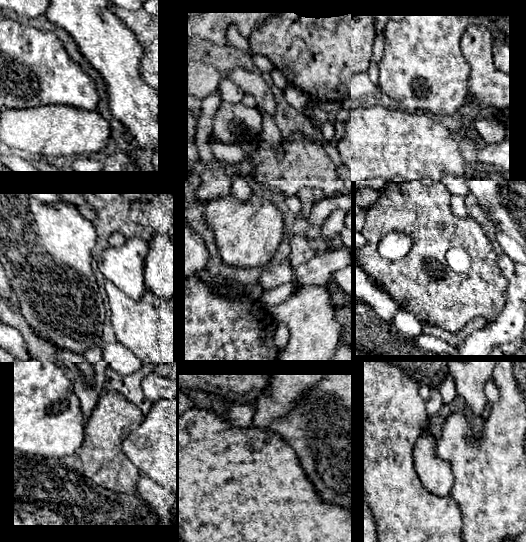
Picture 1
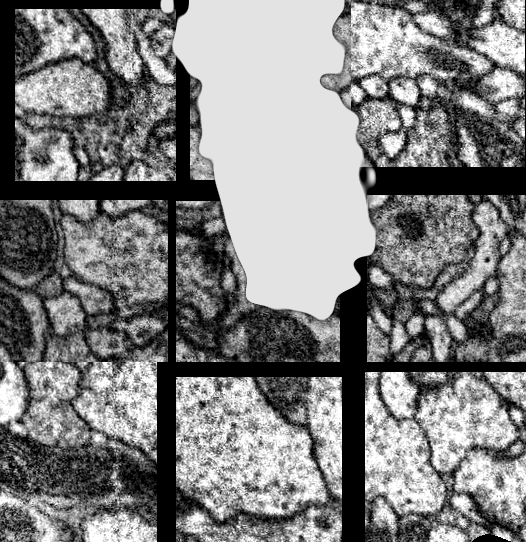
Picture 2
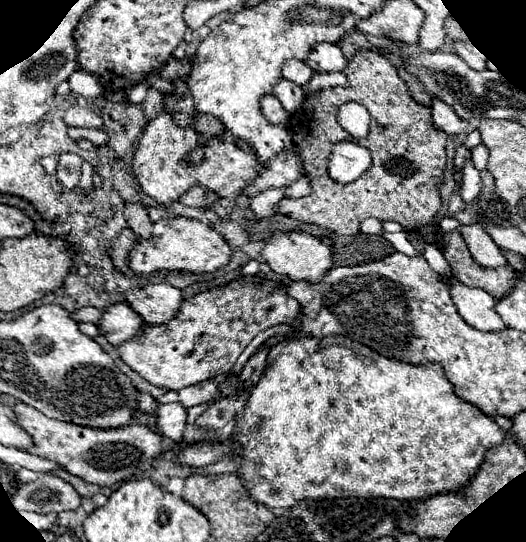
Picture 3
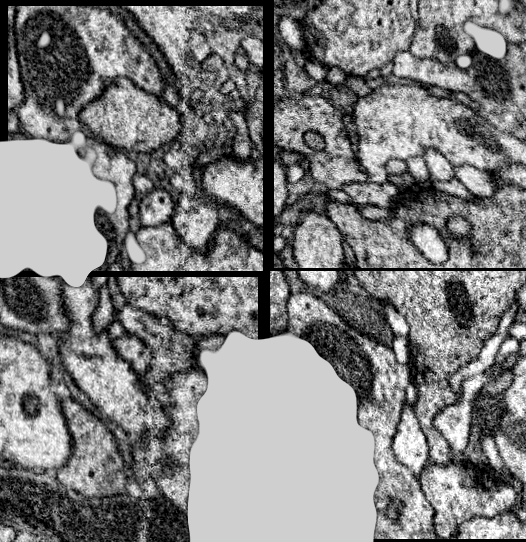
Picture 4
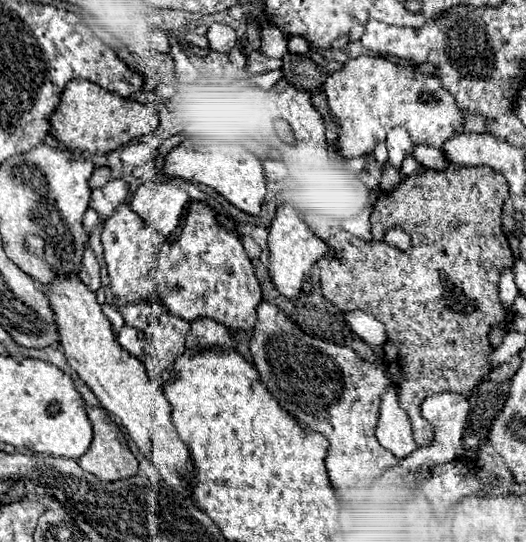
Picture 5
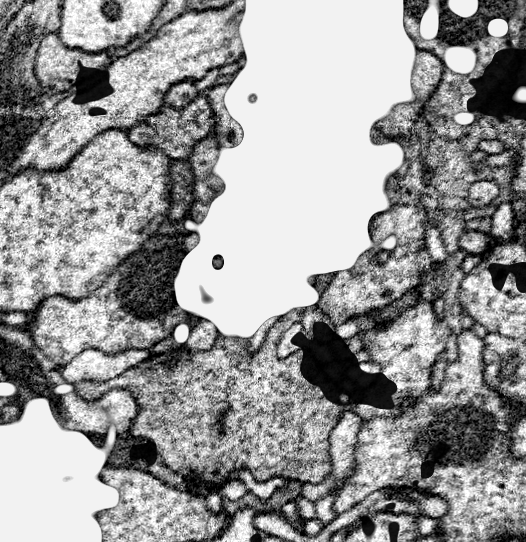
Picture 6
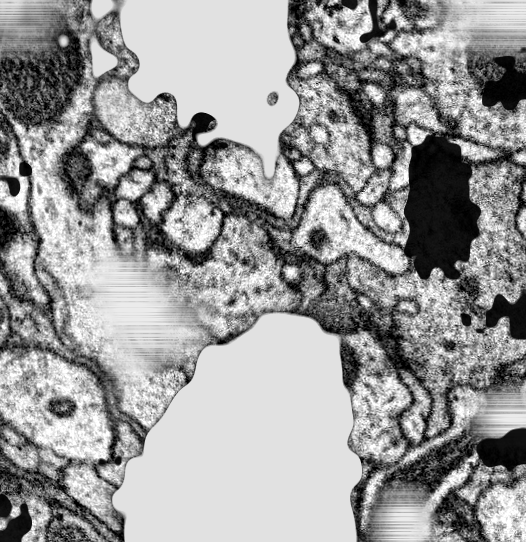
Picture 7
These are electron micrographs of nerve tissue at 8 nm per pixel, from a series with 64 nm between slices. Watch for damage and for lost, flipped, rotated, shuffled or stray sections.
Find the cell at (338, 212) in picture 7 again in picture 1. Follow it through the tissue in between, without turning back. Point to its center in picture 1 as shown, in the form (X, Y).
(314, 340)

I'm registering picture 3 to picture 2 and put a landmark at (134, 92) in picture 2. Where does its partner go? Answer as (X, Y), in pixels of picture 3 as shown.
(77, 234)

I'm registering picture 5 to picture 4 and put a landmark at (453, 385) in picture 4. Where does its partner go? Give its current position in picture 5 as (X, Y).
(452, 371)

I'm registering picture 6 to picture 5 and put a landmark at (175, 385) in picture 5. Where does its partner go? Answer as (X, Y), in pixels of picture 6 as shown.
(134, 140)

